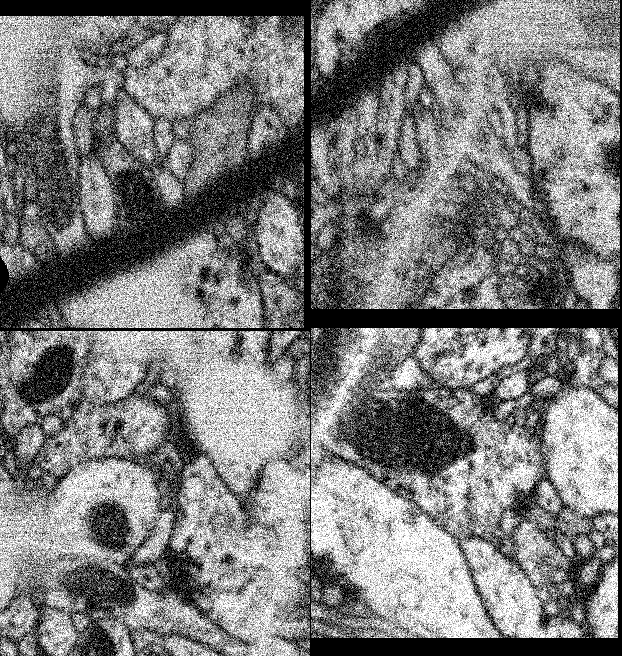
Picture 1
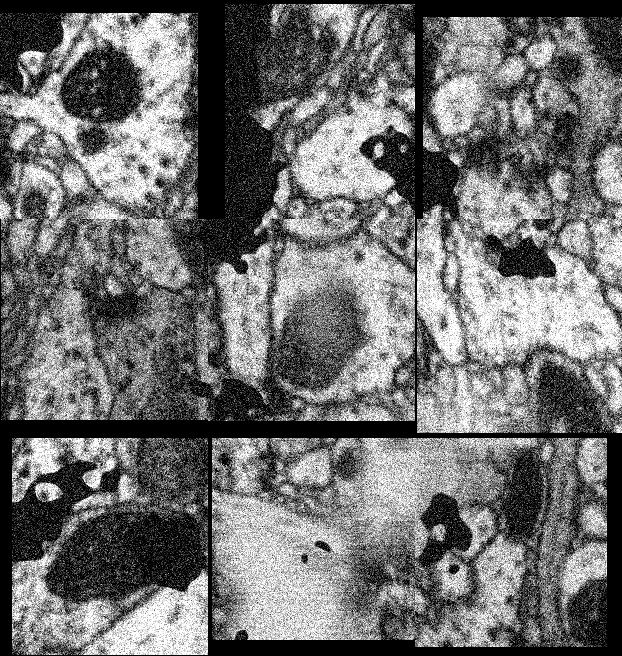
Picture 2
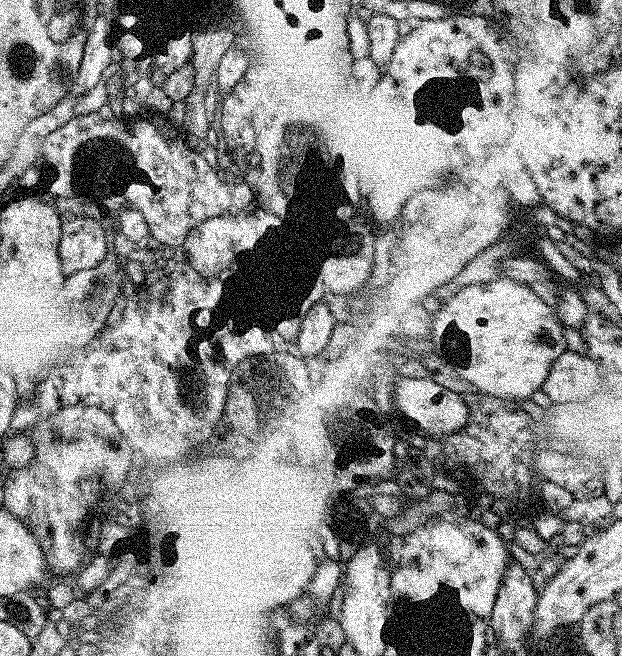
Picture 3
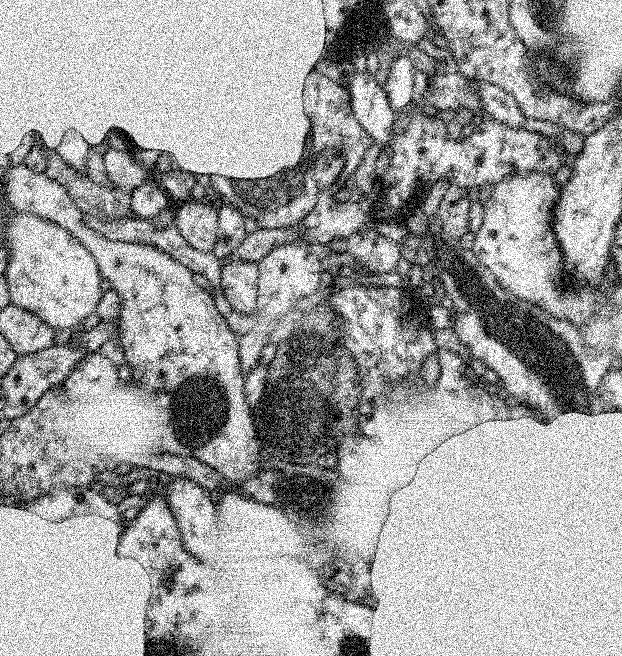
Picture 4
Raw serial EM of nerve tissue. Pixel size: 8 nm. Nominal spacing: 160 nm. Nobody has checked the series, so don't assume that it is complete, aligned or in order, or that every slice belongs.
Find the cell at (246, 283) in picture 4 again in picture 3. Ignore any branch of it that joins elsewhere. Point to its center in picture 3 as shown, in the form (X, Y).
(316, 325)

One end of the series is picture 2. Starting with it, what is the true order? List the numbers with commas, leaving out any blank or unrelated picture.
2, 1, 4, 3

